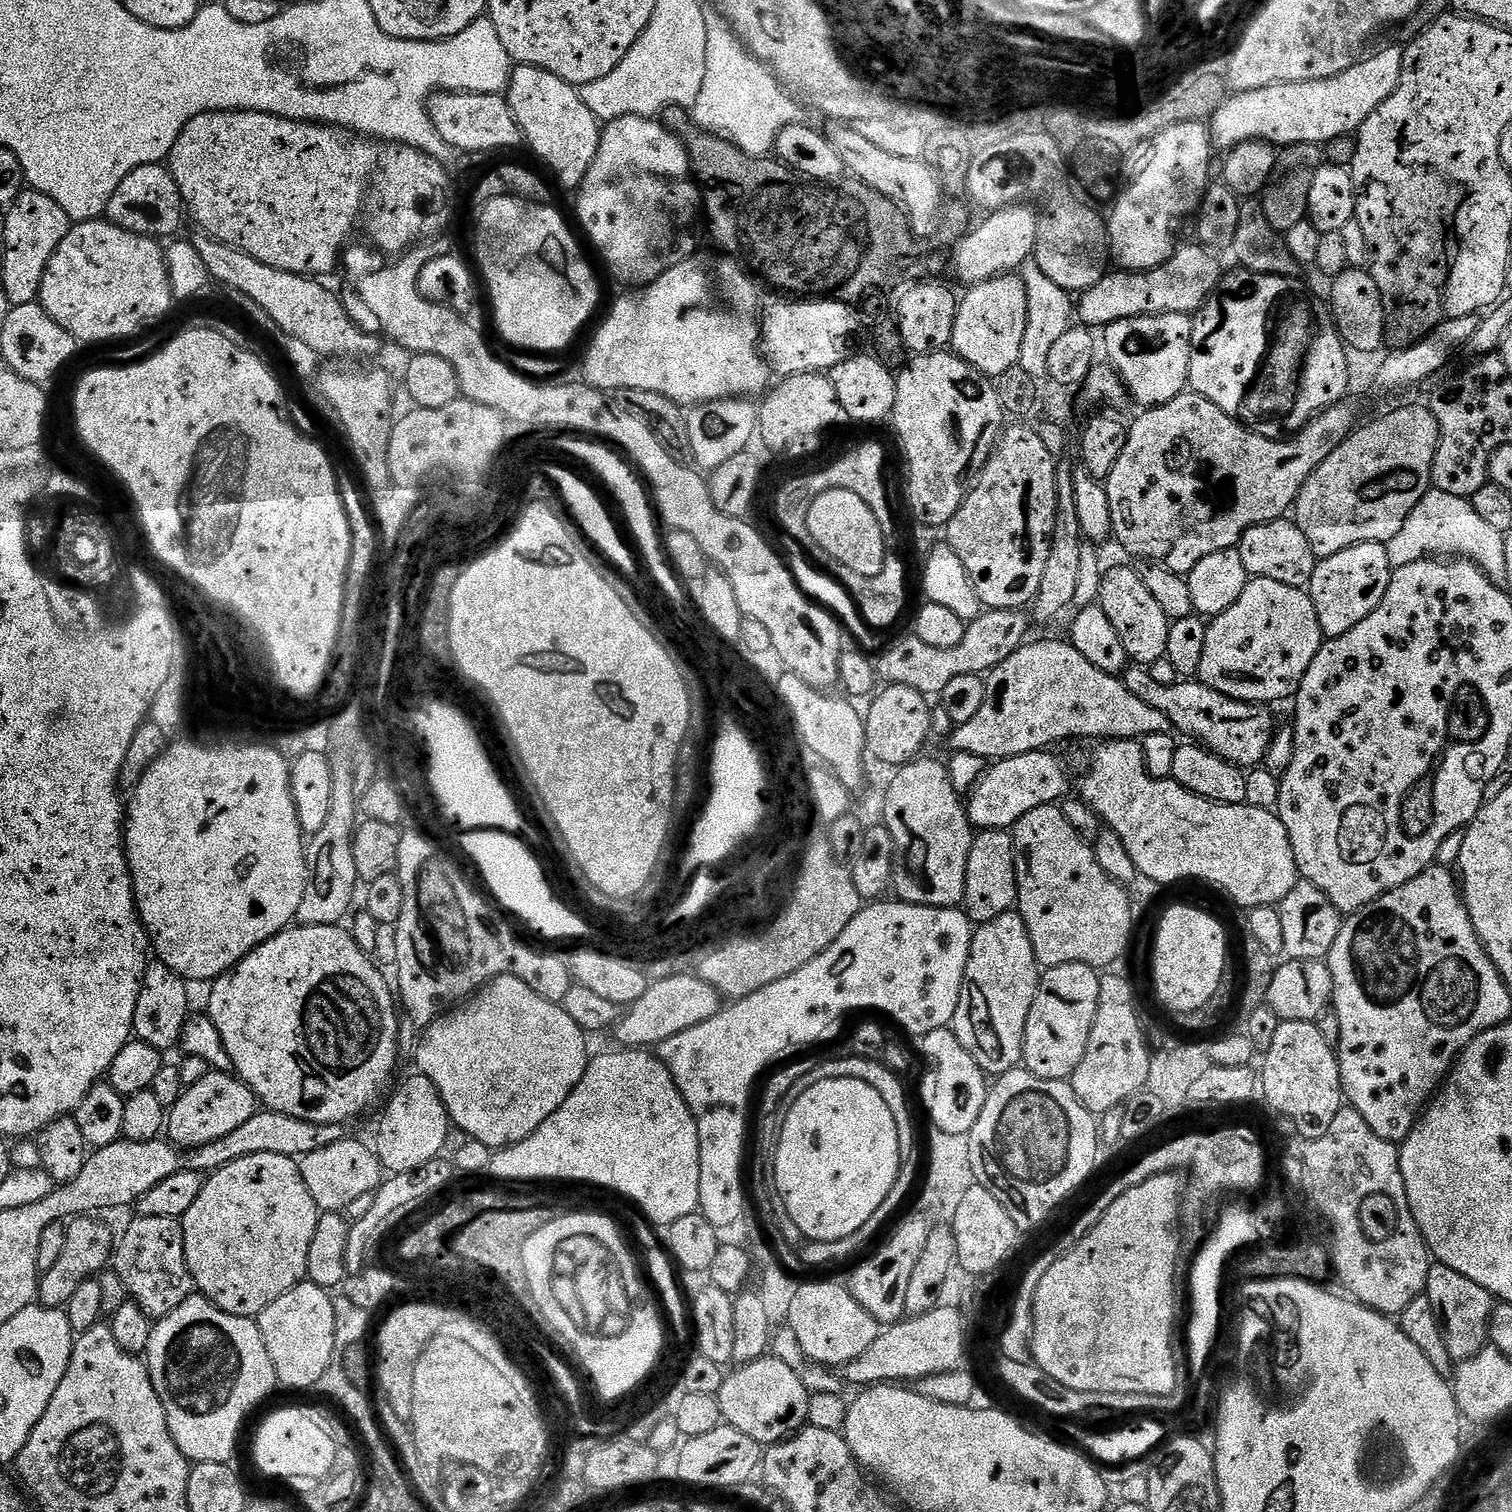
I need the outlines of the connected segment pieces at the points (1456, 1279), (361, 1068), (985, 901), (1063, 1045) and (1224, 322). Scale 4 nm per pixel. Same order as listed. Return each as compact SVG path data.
M1436 1262L1429 1267L1424 1295L1428 1297L1430 1306L1434 1306L1437 1318L1442 1321L1446 1350L1450 1350L1453 1362L1469 1360L1489 1343L1488 1323L1492 1317L1494 1298L1482 1290L1478 1282L1470 1282L1470 1278L1458 1274L1458 1270L1450 1270L1450 1266Z
M300 924L285 927L277 936L261 939L260 944L246 958L242 958L229 972L221 972L218 979L211 981L212 989L208 992L206 1015L217 1027L221 1035L222 1046L233 1062L233 1073L239 1076L249 1090L256 1095L257 1101L267 1111L290 1114L290 1118L302 1118L302 1122L319 1124L347 1125L347 1120L360 1116L380 1095L385 1095L384 1087L392 1080L392 1071L396 1068L396 1052L400 1042L400 1020L398 1004L394 999L393 989L384 981L385 974L374 963L373 957L362 951L355 944L351 931L347 927L327 924L314 926Z
M984 830L973 839L970 858L966 862L966 890L963 907L973 925L979 926L1013 911L1016 902L1016 845L1012 843L1012 832L1008 830Z
M1089 964L1054 966L1041 975L1034 1006L1026 1018L1022 1061L1023 1067L1038 1078L1068 1080L1078 1070L1098 1014L1100 977L1101 973Z
M1235 270L1223 277L1220 284L1203 304L1200 311L1195 313L1192 321L1192 349L1190 350L1190 370L1188 382L1191 391L1197 392L1202 398L1214 402L1218 410L1222 410L1231 420L1237 420L1250 432L1257 432L1259 436L1265 436L1271 440L1291 437L1293 434L1305 428L1320 412L1331 408L1333 404L1341 403L1348 392L1348 356L1349 349L1340 337L1340 331L1336 329L1336 321L1332 319L1329 305L1320 300L1315 300L1308 293L1306 285L1300 278L1290 276L1267 276L1261 272L1249 272L1247 270Z

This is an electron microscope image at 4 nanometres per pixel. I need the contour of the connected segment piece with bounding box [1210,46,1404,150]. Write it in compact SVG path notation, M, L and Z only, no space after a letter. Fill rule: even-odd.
M1403 47L1384 48L1369 60L1357 59L1355 64L1351 64L1345 72L1334 78L1322 78L1314 82L1271 84L1258 90L1229 95L1224 104L1218 106L1218 110L1210 116L1213 145L1217 149L1227 150L1247 140L1265 140L1266 143L1283 150L1294 144L1327 146L1339 136L1351 137L1366 122L1366 118L1370 118L1370 114L1374 114L1374 110L1378 110L1378 106L1382 106L1382 102L1386 102L1386 98L1390 98L1394 90L1398 90L1398 82L1402 78L1403 57Z

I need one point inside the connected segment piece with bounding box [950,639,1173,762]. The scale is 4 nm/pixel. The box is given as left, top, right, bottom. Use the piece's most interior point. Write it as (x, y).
(1045, 692)

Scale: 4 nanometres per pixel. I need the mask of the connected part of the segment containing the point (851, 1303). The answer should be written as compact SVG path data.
M801 1283L798 1294L791 1303L786 1324L792 1328L808 1359L825 1366L843 1366L854 1362L854 1358L863 1354L882 1330L882 1325L873 1316L866 1314L862 1306L858 1306L843 1283Z

